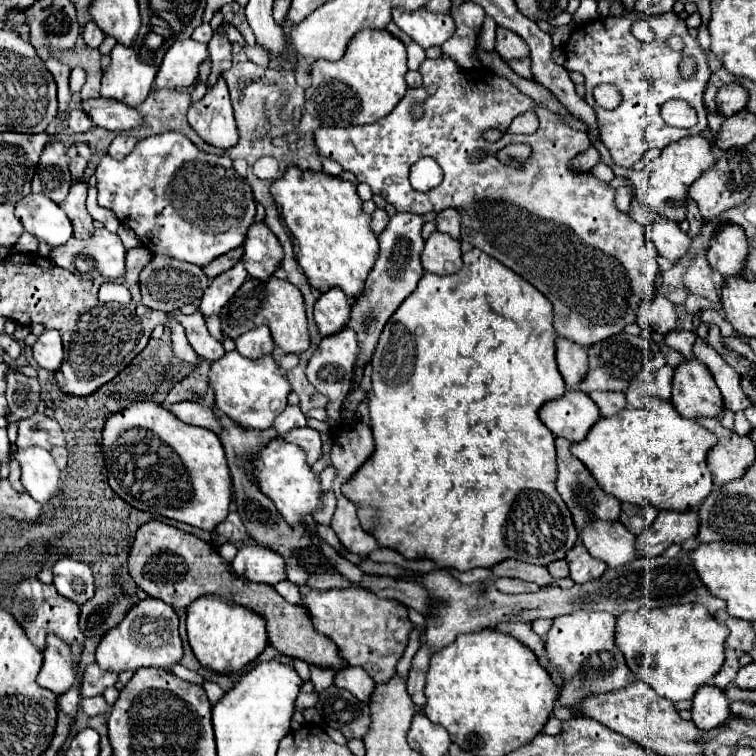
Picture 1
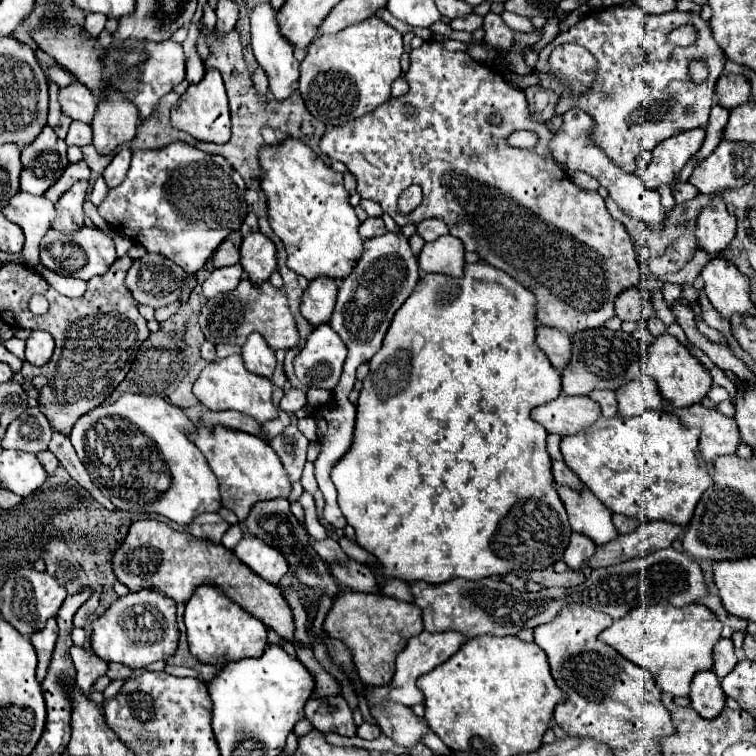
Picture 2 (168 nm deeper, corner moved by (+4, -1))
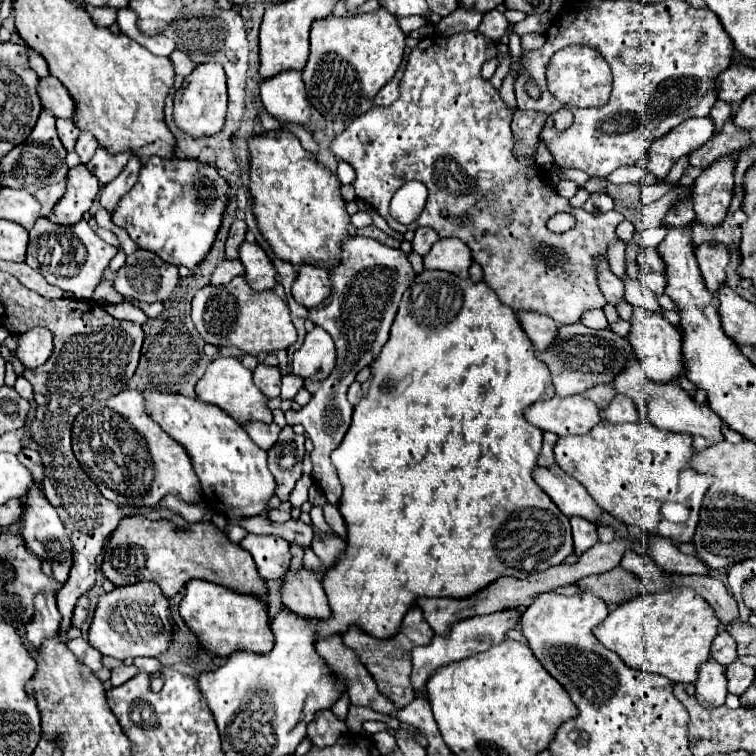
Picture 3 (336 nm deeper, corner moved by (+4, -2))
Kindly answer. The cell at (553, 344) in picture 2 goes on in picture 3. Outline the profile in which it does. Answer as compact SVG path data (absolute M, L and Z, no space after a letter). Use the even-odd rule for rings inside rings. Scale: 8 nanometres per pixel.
M520 310L518 312L518 322L522 326L522 330L526 332L526 336L530 338L534 350L542 350L544 346L552 344L560 324L556 324L552 318L544 316L544 314L536 314L536 312L528 312L528 310Z

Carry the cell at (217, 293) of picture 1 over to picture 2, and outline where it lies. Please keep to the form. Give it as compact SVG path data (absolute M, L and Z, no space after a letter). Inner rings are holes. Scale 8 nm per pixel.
M232 265L232 267L222 267L222 269L214 269L210 273L210 277L202 283L202 291L206 299L214 299L220 293L232 291L236 289L236 285L240 283L240 275L242 275L242 265Z

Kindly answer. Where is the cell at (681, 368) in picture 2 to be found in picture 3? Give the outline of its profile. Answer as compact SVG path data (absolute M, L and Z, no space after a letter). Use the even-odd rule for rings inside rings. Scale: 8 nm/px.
M634 308L632 328L628 334L628 342L632 344L633 353L640 364L644 364L644 372L650 380L662 384L662 382L674 382L678 374L684 374L682 368L682 336L676 326L672 326L668 320L664 320L660 314L648 312L646 308Z

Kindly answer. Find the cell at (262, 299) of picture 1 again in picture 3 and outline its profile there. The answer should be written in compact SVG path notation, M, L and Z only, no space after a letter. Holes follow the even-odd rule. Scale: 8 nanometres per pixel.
M236 276L232 282L224 284L224 286L204 286L196 292L194 300L192 300L192 322L198 330L198 334L214 346L236 346L246 354L252 356L262 356L268 354L272 350L282 350L282 348L290 348L296 342L296 328L290 320L290 310L286 306L284 300L280 300L276 296L274 290L264 290L264 292L254 292L248 282L242 276Z

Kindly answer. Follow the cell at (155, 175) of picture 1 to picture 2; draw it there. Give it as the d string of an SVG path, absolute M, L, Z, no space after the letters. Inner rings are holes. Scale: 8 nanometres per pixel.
M174 141L174 143L170 143L170 145L162 147L162 149L146 149L146 151L136 149L136 151L132 151L132 163L130 163L128 175L124 177L124 181L122 181L118 187L108 189L108 195L106 195L104 201L98 205L98 213L110 223L112 229L122 231L122 233L128 235L130 239L138 241L138 243L144 245L150 253L160 253L160 255L172 259L172 261L174 261L176 265L180 265L184 271L196 273L196 271L200 271L200 269L204 267L204 263L212 257L212 253L220 247L220 243L222 243L232 231L238 231L238 229L240 229L244 217L248 215L248 203L246 203L246 199L244 199L244 193L246 193L244 179L238 175L238 171L236 171L224 157L220 157L220 155L208 155L208 153L204 153L204 151L200 151L200 149L192 147L192 145L188 145L188 143L184 143L184 141Z

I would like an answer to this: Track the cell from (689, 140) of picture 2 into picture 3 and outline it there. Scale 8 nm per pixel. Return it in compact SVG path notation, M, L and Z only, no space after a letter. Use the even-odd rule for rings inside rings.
M710 116L684 120L666 136L654 140L646 152L648 164L644 170L654 172L658 180L666 178L670 168L678 162L678 158L696 150L704 140L710 140L714 134L714 122Z

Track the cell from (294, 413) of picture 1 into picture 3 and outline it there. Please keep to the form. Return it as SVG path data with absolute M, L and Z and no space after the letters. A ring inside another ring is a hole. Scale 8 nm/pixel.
M284 374L282 376L282 400L286 398L294 398L296 392L302 388L302 378L296 374Z

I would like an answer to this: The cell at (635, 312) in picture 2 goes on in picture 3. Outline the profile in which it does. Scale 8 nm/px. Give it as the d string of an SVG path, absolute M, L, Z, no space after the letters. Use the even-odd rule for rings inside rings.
M604 256L596 258L596 276L598 276L598 286L600 286L606 302L610 302L610 304L616 306L620 300L624 300L624 284L610 270L608 260L604 260Z

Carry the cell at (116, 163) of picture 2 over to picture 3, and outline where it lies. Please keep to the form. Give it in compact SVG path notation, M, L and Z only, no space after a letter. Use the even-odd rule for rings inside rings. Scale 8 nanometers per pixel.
M132 156L126 164L126 168L122 170L122 174L118 178L114 178L110 184L104 186L102 194L100 194L100 204L104 206L106 212L114 212L120 198L132 190L132 186L138 182L138 172L140 172L140 160L136 156Z

